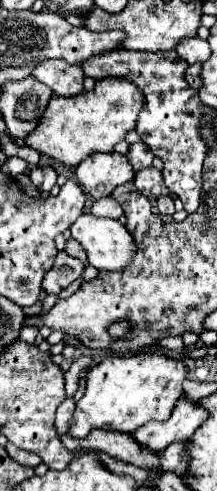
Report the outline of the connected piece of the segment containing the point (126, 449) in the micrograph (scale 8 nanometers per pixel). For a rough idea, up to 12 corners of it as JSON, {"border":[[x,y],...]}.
{"border":[[93,430],[85,440],[63,434],[61,442],[105,454],[143,468],[159,458],[129,434]]}

